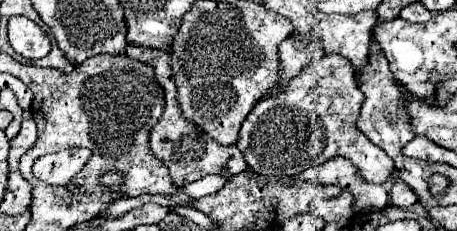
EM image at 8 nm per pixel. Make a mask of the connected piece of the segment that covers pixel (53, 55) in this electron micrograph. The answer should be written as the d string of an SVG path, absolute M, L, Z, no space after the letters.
M46 28L46 34L48 34L48 38L52 40L52 50L50 50L48 58L38 60L38 62L36 62L36 66L46 66L46 68L56 68L56 70L60 70L60 72L66 72L66 68L68 68L68 64L70 64L70 62L62 58L62 52L60 52L60 48L56 46L54 36L52 36L52 32L50 32L48 28Z

